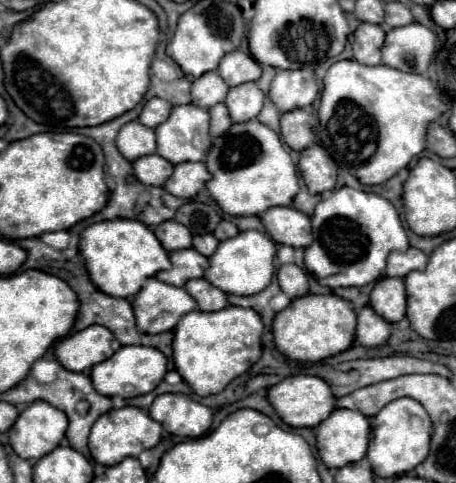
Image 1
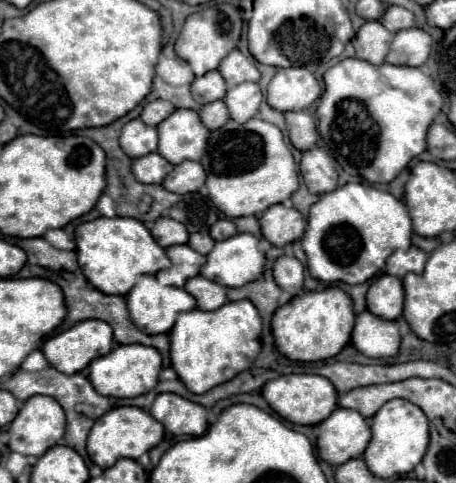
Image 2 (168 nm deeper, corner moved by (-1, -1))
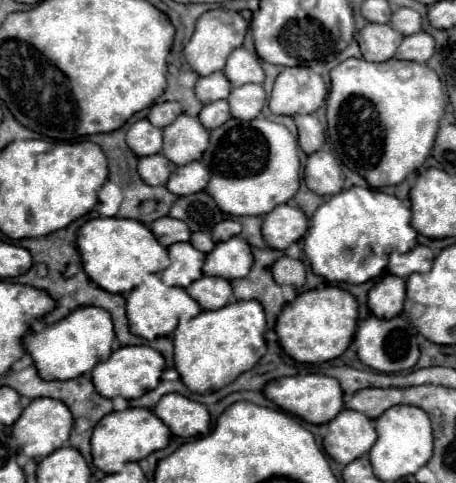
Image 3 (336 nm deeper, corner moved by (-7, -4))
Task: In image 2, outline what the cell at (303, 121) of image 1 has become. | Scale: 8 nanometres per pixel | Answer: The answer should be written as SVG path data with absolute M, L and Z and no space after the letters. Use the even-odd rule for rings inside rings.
M306 110L286 112L286 128L288 128L288 138L294 148L304 152L316 146L318 132L316 132L316 122L310 112Z

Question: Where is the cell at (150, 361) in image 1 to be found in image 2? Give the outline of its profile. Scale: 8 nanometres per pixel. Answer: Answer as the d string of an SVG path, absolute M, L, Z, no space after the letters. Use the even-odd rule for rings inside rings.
M130 344L130 346L116 346L110 354L90 362L88 378L92 386L98 390L98 394L102 396L134 398L134 396L150 392L156 386L160 370L162 370L162 358L158 350L144 344Z

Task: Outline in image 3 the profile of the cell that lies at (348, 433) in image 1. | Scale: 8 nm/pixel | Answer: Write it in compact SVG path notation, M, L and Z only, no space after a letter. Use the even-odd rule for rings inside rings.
M342 409L330 423L328 423L328 435L324 437L324 451L338 463L348 465L352 463L356 457L366 455L372 445L376 443L376 431L374 431L374 423L372 419L368 419L364 413L360 411L352 411L352 409Z

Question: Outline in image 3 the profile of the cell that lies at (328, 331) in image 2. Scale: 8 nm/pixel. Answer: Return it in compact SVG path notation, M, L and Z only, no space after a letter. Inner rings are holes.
M326 285L322 289L304 291L292 303L288 303L276 321L276 333L282 349L294 361L324 363L340 357L348 349L356 331L356 321L358 321L356 299L336 285Z

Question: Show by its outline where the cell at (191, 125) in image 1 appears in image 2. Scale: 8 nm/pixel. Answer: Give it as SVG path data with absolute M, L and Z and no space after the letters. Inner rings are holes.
M176 110L170 118L158 124L158 154L162 154L170 164L178 164L182 160L200 160L202 150L206 150L206 138L210 130L206 130L194 110Z

